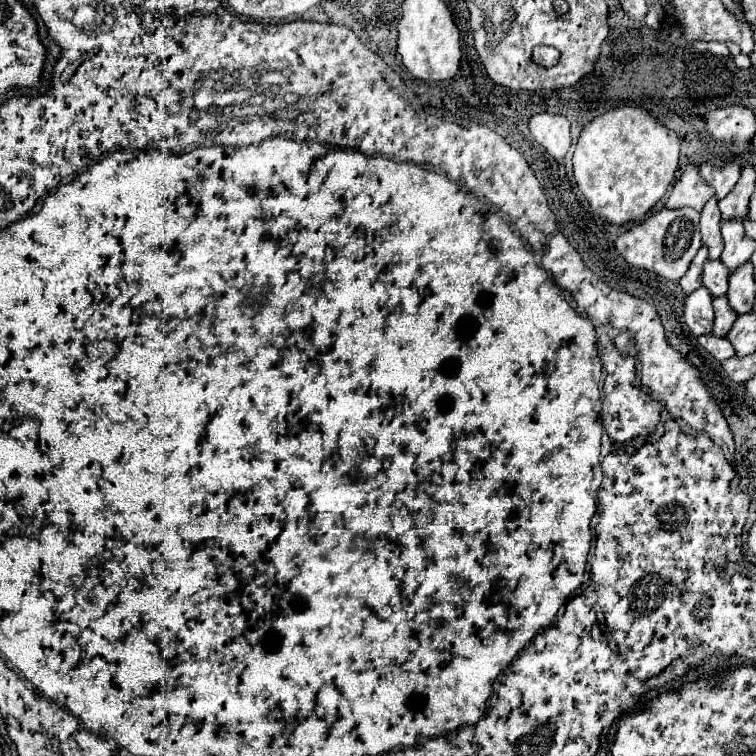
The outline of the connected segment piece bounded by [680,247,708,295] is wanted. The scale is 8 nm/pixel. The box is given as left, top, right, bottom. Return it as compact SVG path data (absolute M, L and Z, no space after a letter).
M700 247L698 255L694 257L694 263L690 265L690 271L680 279L680 287L686 295L690 295L698 287L702 287L702 269L704 269L706 259L708 259L708 251L706 251L706 247Z

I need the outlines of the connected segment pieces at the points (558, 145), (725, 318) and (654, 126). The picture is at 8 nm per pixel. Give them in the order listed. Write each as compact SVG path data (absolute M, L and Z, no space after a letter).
M534 115L530 119L530 133L554 159L562 159L570 149L570 123L562 115Z
M726 297L714 299L714 313L716 313L716 319L714 319L712 335L716 335L716 337L726 337L726 333L732 329L734 321L736 321L736 315L734 315L734 311L730 309Z
M618 107L588 123L574 151L574 179L592 211L612 225L638 223L664 197L678 167L680 139L640 107Z

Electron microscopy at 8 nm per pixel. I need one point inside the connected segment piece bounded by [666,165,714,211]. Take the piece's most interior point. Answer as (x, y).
(690, 191)

